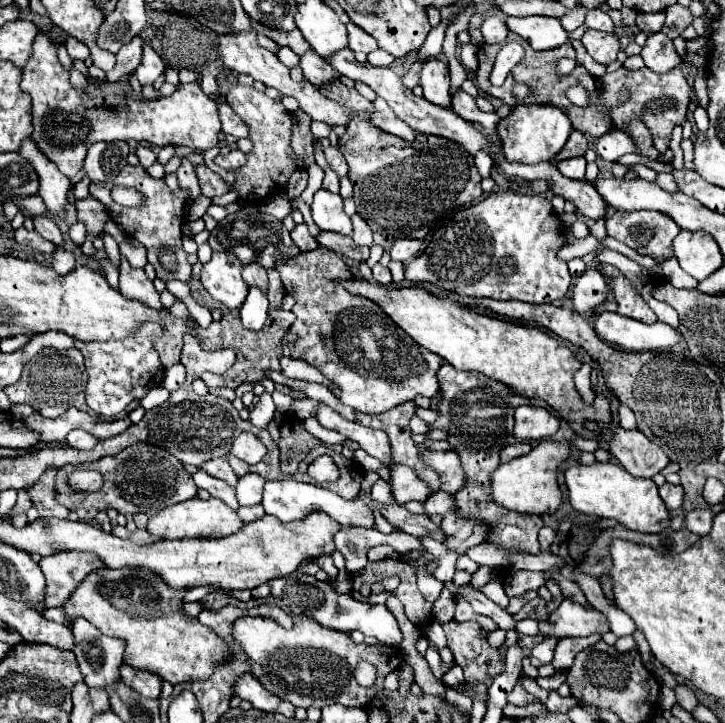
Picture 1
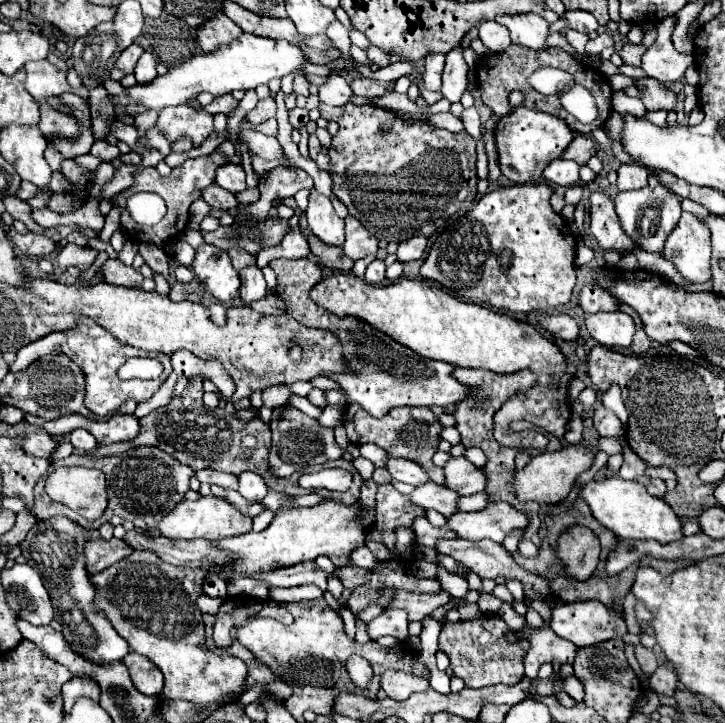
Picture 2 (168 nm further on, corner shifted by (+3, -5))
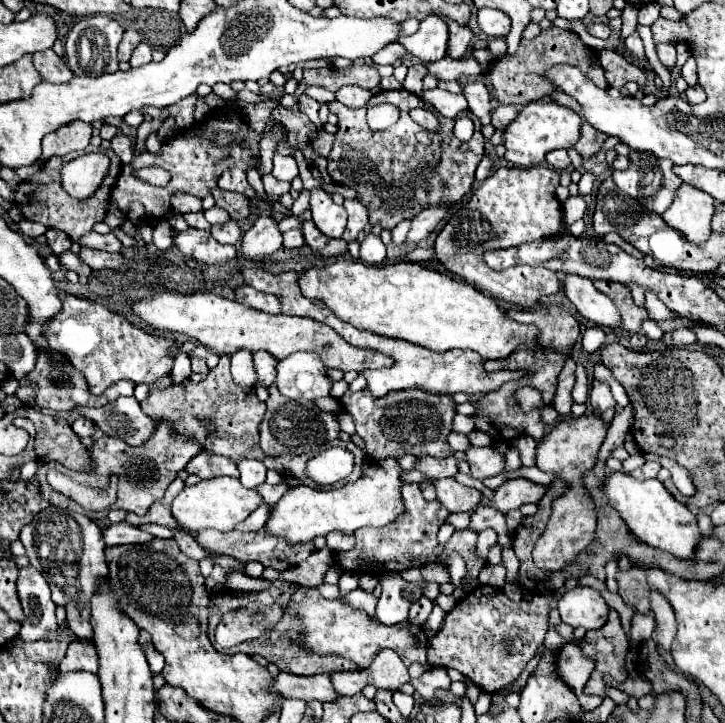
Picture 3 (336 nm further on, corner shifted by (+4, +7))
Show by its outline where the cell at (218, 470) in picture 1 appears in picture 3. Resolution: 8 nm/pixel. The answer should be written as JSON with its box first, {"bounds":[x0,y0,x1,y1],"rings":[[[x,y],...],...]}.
{"bounds":[185,452,239,478],"rings":[[[199,452],[197,456],[193,456],[185,470],[187,470],[187,474],[195,474],[199,478],[217,478],[217,476],[239,478],[239,470],[237,470],[235,462],[231,462],[223,456],[215,456],[211,452]]]}

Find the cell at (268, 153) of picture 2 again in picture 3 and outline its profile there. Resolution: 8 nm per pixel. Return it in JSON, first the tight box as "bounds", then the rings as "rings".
{"bounds":[273,154,299,182],"rings":[[[275,154],[273,156],[273,176],[281,182],[293,182],[293,178],[299,176],[299,170],[297,170],[297,162],[289,156],[281,156],[281,154]]]}

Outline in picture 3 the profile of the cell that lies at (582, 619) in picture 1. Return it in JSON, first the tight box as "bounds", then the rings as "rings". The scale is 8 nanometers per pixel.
{"bounds":[559,586,609,630],"rings":[[[577,586],[563,594],[559,600],[559,612],[561,620],[573,628],[583,626],[585,630],[597,630],[607,622],[609,606],[597,590]]]}

